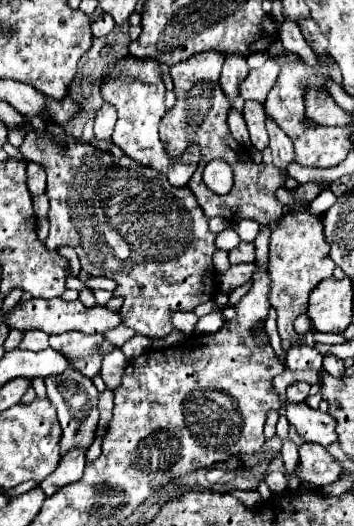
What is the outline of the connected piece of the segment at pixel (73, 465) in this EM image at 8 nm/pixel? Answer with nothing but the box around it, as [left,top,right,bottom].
[38,453,84,497]

